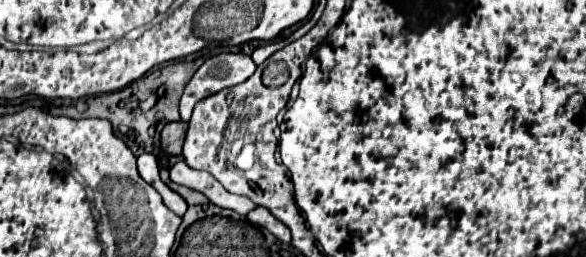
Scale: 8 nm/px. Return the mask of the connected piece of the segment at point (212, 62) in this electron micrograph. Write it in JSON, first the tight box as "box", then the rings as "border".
{"box":[180,52,256,122],"border":[[[224,52],[208,58],[186,84],[186,90],[180,100],[180,116],[184,122],[190,120],[192,108],[198,100],[216,94],[224,88],[236,86],[248,80],[256,70],[254,60],[242,52]]]}

